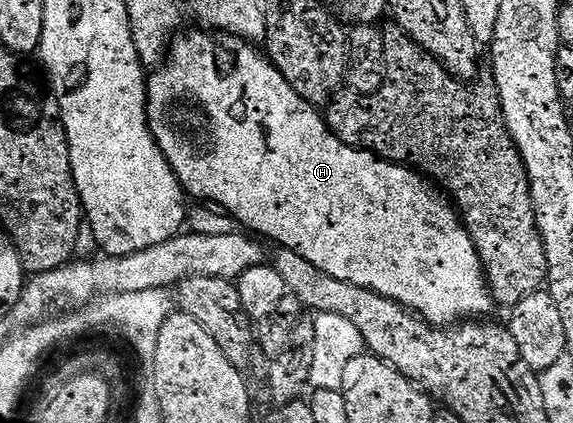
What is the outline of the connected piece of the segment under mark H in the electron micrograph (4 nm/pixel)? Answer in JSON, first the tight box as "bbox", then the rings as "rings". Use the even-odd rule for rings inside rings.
{"bbox":[147,31,494,325],"rings":[[[223,31],[181,32],[172,38],[162,64],[153,72],[157,73],[147,78],[148,130],[156,140],[156,146],[162,151],[166,163],[170,163],[185,194],[189,198],[197,197],[200,200],[197,202],[219,207],[237,226],[245,225],[240,227],[249,234],[259,235],[261,238],[269,237],[270,240],[277,241],[277,246],[293,249],[295,253],[302,255],[302,259],[306,259],[306,263],[314,263],[318,271],[326,271],[326,275],[334,275],[334,279],[342,279],[346,283],[354,283],[358,287],[366,287],[378,295],[394,299],[432,325],[450,325],[487,314],[484,312],[493,308],[494,302],[489,294],[485,271],[480,264],[480,252],[475,249],[471,235],[464,228],[461,214],[454,208],[453,202],[446,199],[445,194],[423,173],[407,165],[394,165],[369,150],[355,149],[353,145],[338,140],[329,129],[321,110],[302,99],[286,83],[286,79],[267,56],[255,49],[255,44],[247,45],[244,41],[247,40],[243,36]]]}

